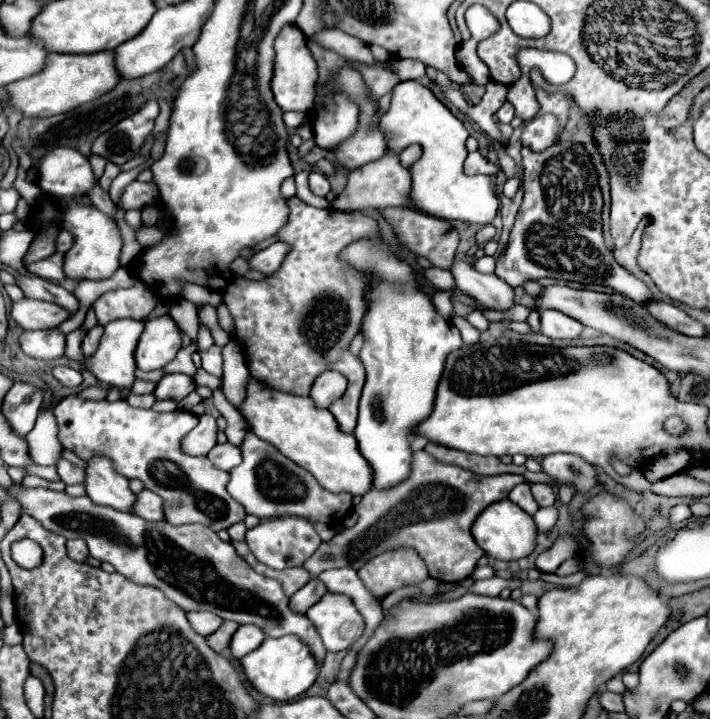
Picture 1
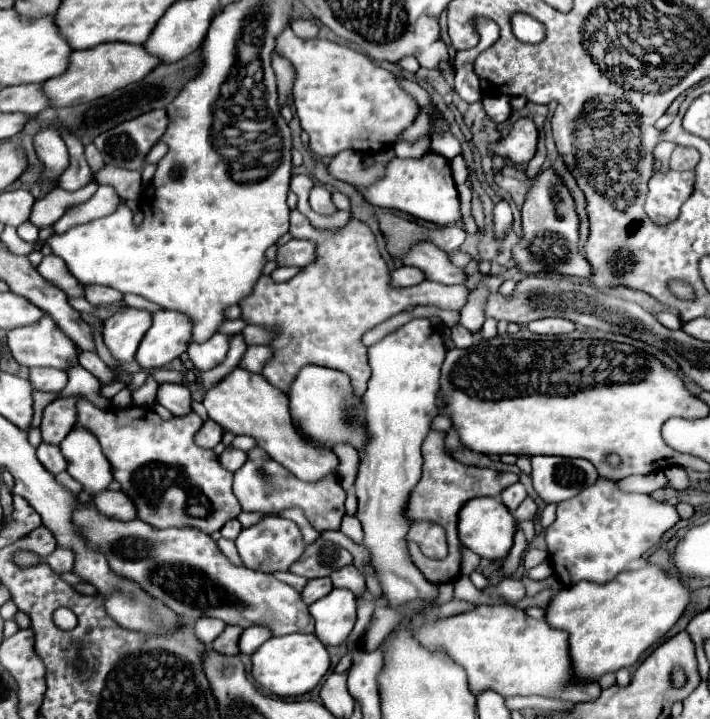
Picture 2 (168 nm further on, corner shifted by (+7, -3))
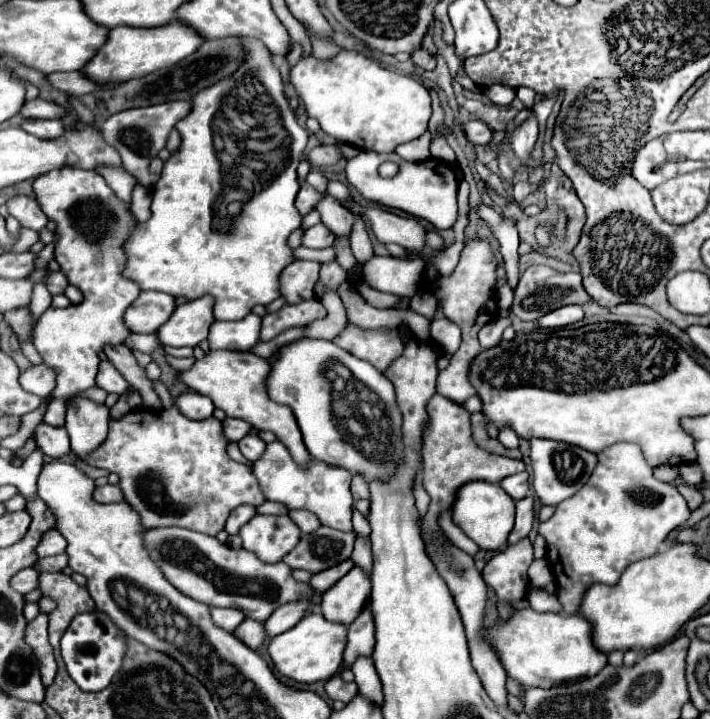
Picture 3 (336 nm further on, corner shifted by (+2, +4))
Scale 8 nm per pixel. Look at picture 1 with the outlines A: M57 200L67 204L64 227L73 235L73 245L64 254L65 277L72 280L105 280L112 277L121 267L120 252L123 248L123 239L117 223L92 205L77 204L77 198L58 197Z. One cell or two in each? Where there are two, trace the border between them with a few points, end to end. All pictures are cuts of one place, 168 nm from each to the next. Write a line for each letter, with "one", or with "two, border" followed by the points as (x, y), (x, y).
A: one

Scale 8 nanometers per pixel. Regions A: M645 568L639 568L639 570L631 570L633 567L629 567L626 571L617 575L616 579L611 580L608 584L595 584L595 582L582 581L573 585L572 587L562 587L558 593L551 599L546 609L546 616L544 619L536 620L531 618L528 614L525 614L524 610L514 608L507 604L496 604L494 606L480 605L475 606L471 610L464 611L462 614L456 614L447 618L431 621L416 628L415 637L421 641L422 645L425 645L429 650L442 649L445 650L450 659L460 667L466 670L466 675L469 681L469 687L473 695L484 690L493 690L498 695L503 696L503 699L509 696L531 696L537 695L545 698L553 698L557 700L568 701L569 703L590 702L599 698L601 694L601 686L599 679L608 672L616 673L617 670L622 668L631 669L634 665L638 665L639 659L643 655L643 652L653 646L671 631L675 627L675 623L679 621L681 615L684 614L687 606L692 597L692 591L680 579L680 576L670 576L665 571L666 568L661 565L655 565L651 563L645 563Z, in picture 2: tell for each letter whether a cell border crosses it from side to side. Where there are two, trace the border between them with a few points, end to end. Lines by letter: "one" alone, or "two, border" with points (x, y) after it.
A: two, border (544, 618), (553, 627), (563, 629), (567, 633), (574, 673), (581, 679), (597, 681)

